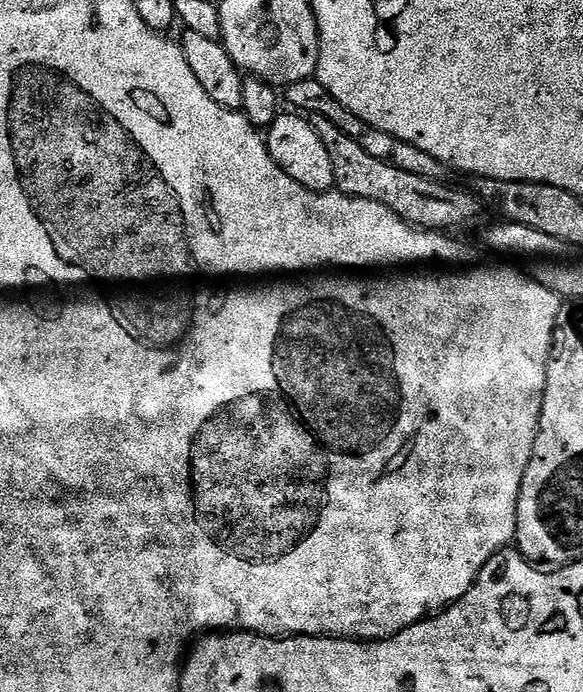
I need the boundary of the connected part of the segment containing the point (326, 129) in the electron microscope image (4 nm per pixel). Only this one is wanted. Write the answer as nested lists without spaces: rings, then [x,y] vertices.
[[[313,115],[311,121],[318,130],[318,138],[322,138],[326,151],[330,153],[330,162],[334,162],[335,187],[345,196],[382,202],[408,224],[415,224],[417,228],[425,230],[452,230],[448,228],[468,224],[479,214],[481,201],[471,191],[468,193],[464,188],[451,188],[450,185],[443,184],[445,181],[440,178],[422,178],[418,174],[398,170],[398,166],[382,162],[374,158],[374,154],[366,154],[364,147],[354,137],[334,126],[334,122],[325,116]]]

